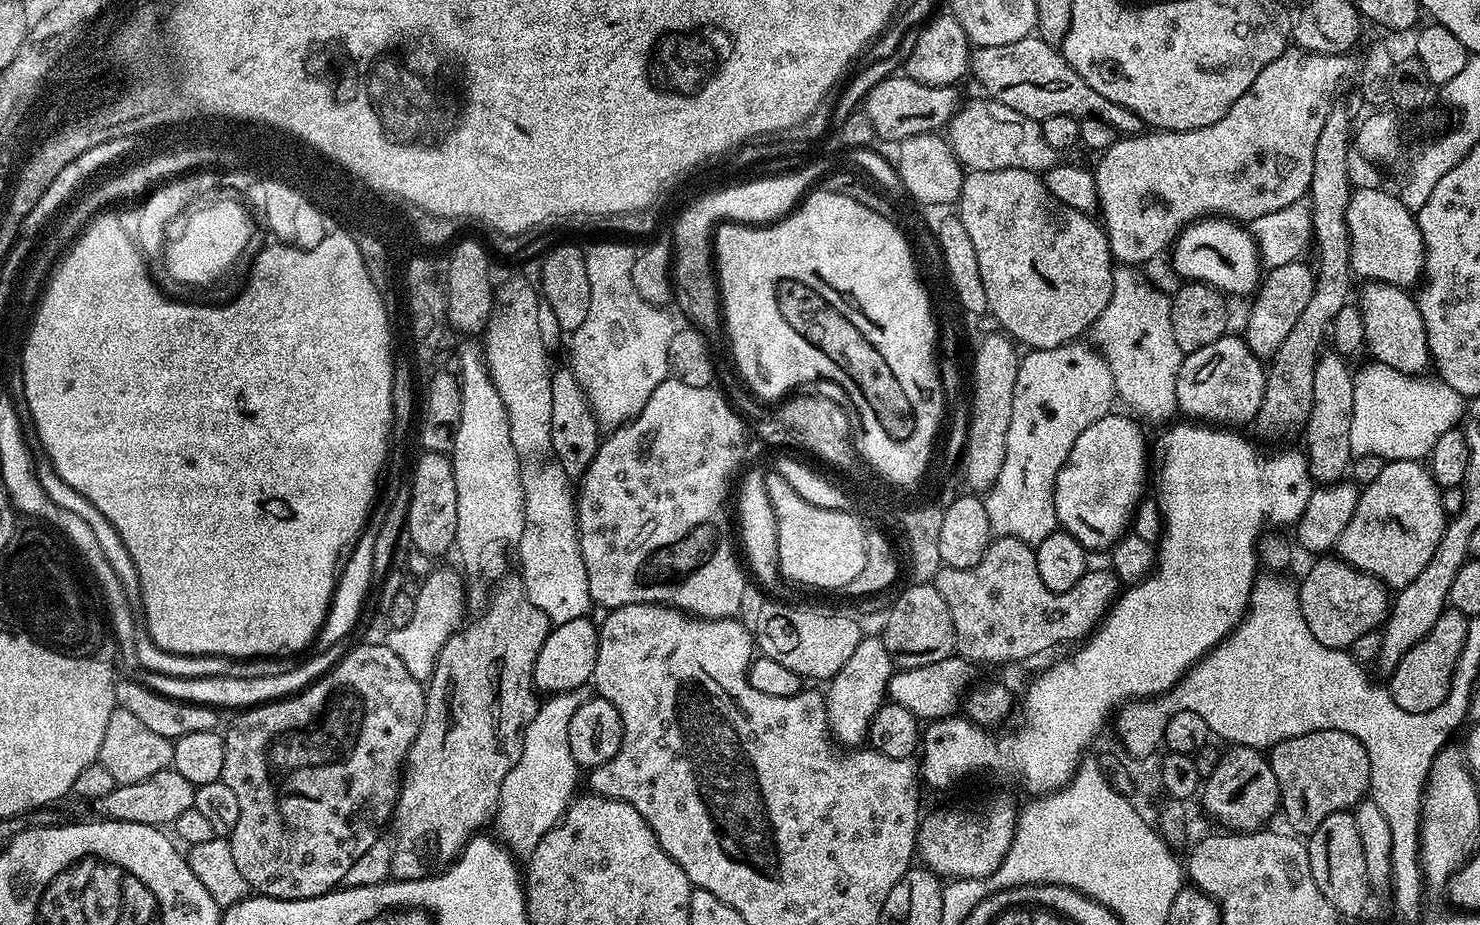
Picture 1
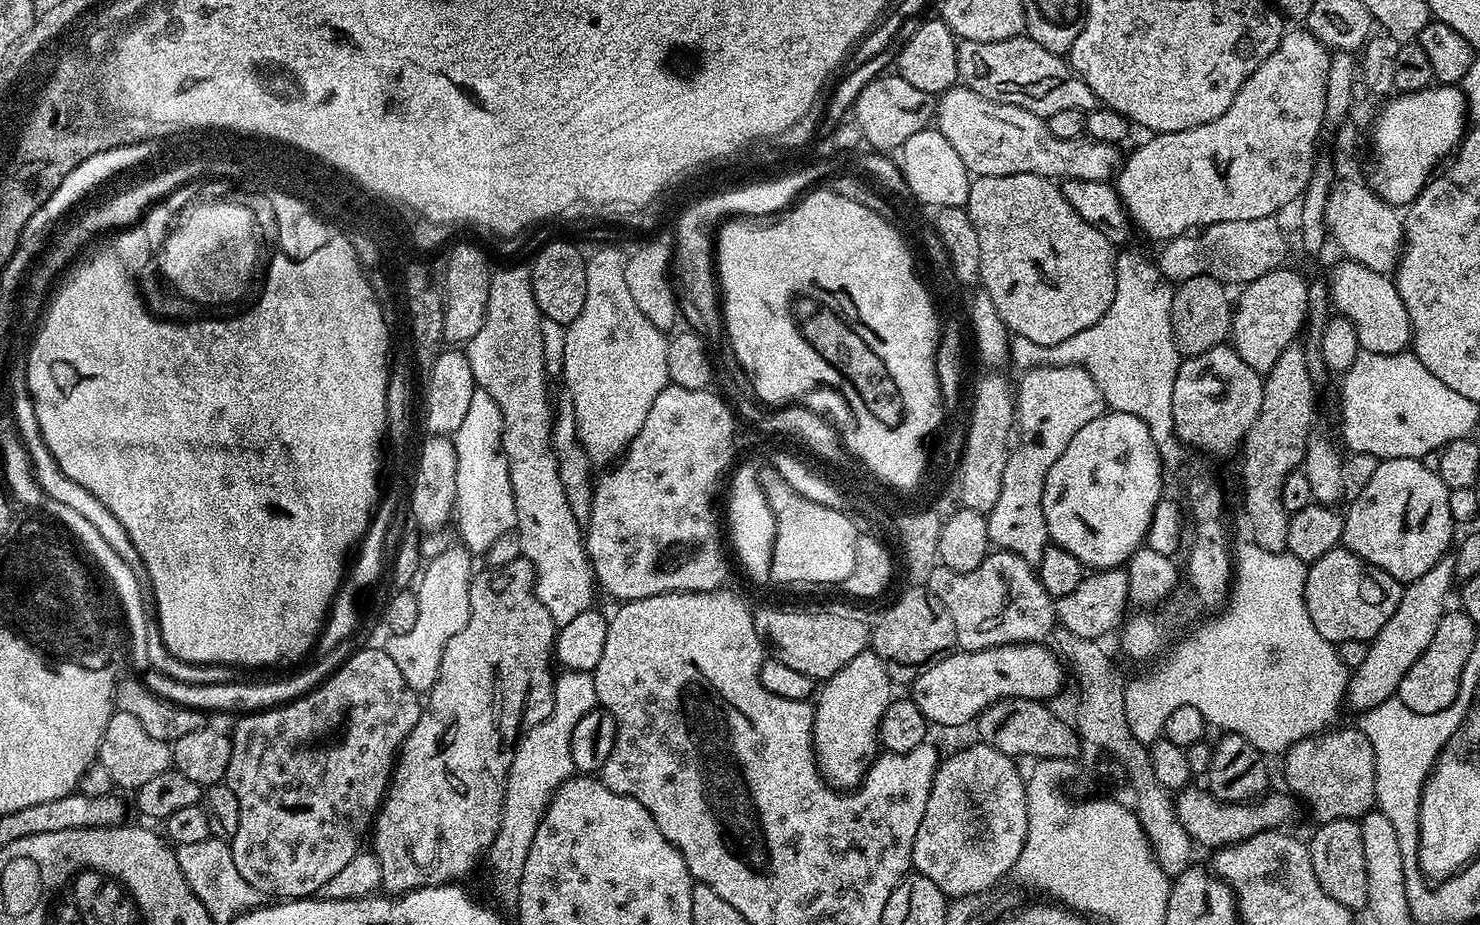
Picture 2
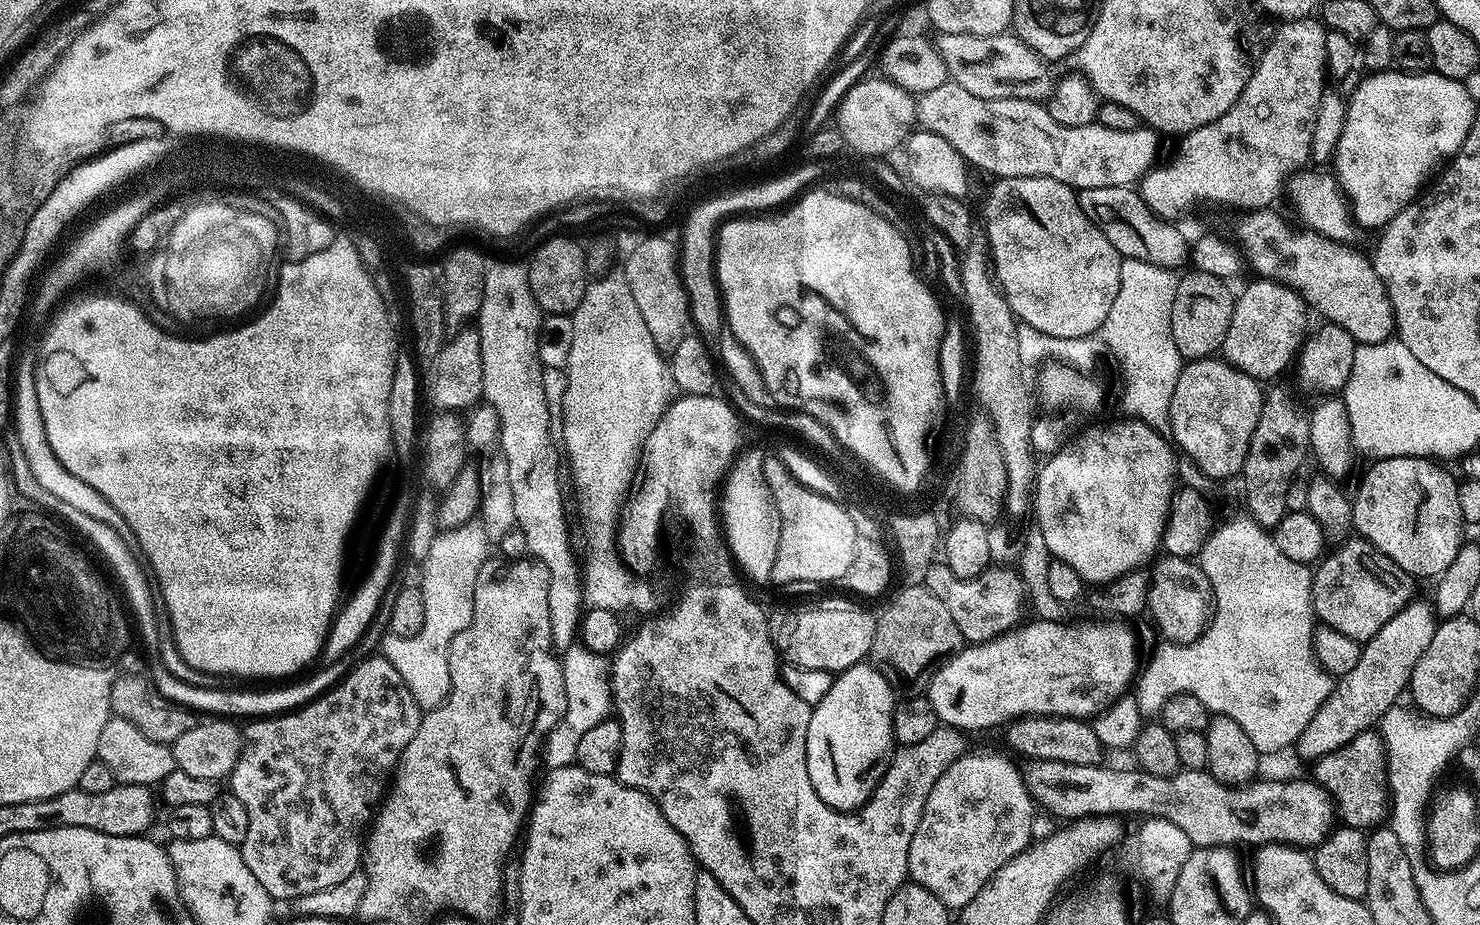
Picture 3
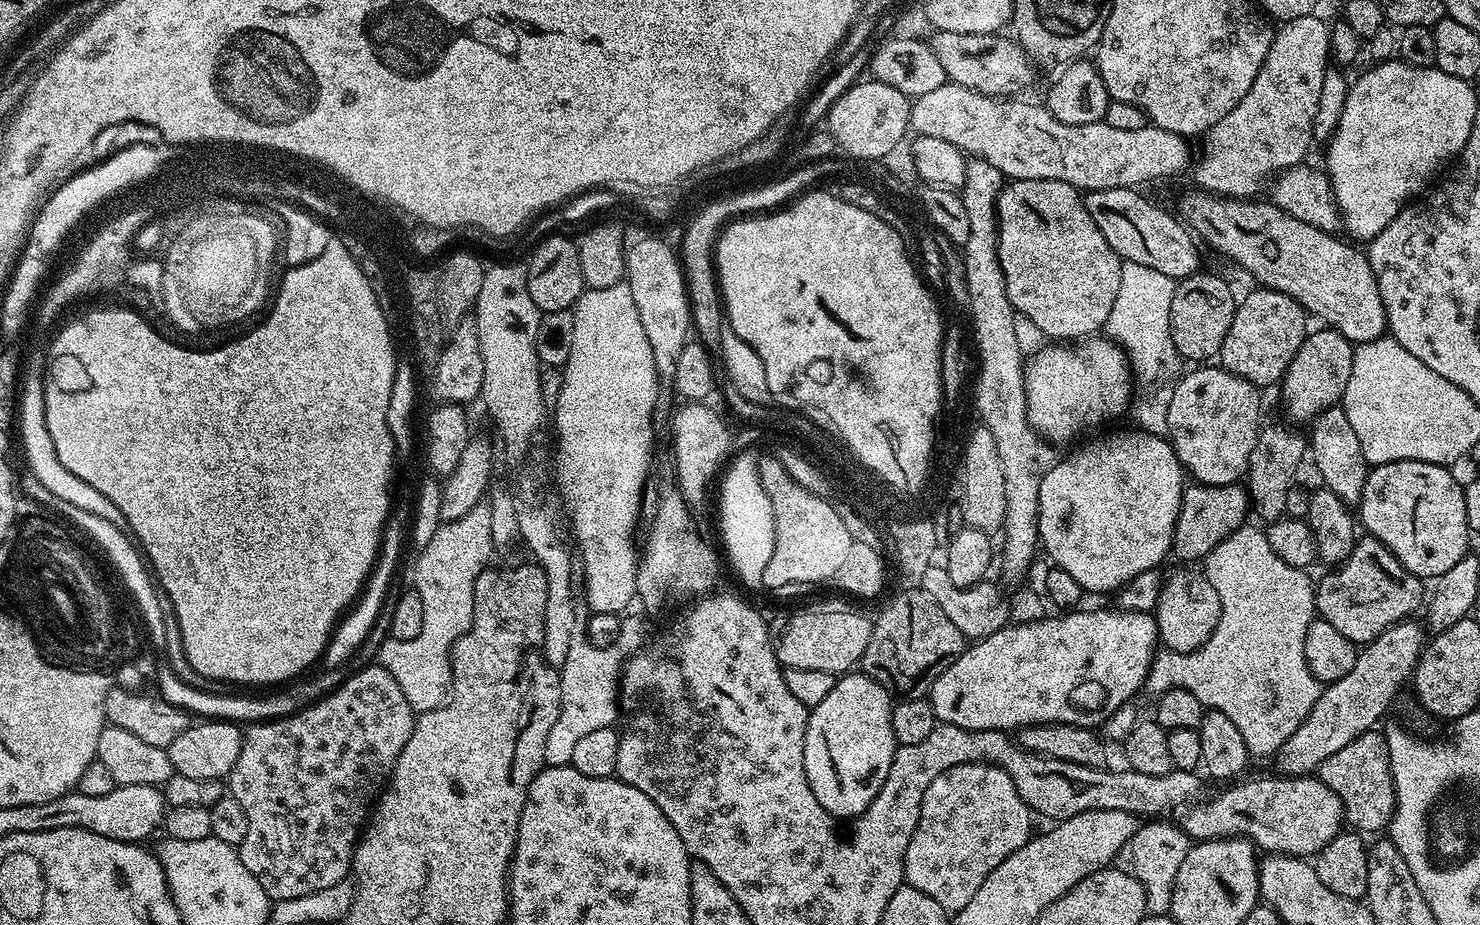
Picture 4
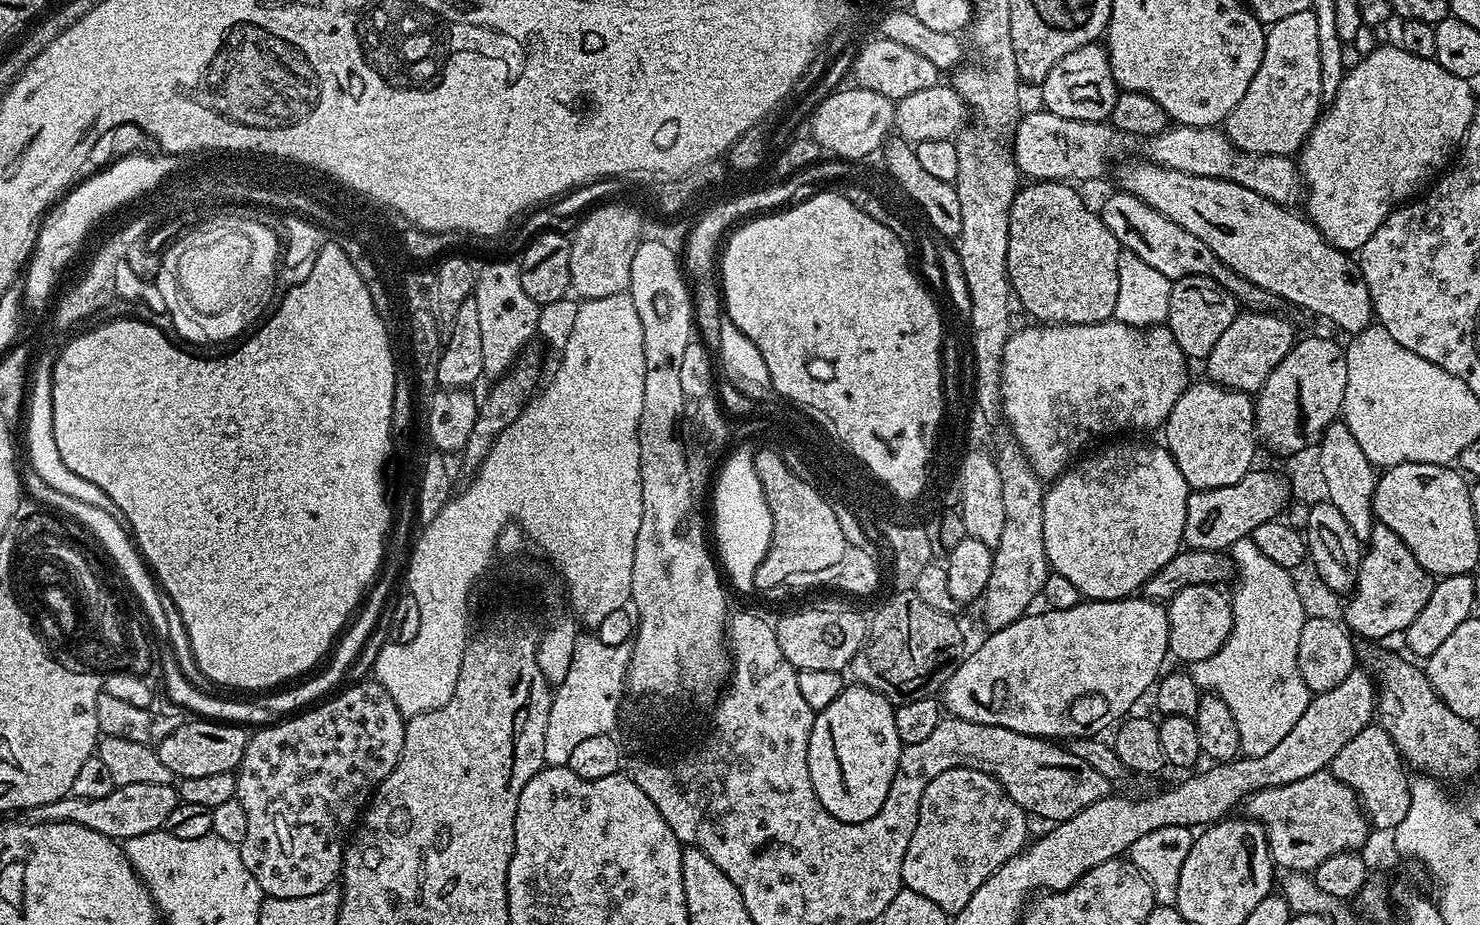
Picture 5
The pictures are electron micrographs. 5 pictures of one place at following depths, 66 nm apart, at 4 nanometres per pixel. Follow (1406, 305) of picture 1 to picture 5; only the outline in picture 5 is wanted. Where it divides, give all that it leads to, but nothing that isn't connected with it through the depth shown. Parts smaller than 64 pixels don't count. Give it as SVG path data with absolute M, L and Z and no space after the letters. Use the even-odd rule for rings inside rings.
M1139 158L1140 160L1132 160L1129 164L1121 163L1115 169L1116 176L1120 179L1119 187L1125 192L1129 192L1132 196L1137 196L1142 202L1146 202L1146 206L1154 206L1154 210L1158 210L1158 214L1166 214L1166 218L1170 218L1170 222L1178 222L1178 226L1182 226L1182 230L1190 230L1190 234L1194 234L1194 238L1198 238L1201 242L1206 242L1206 246L1210 246L1210 250L1214 250L1214 254L1218 254L1218 258L1228 268L1233 268L1242 278L1246 278L1254 286L1258 286L1262 290L1268 292L1269 297L1285 300L1288 304L1297 304L1300 308L1305 308L1308 312L1313 312L1316 316L1321 316L1324 320L1329 320L1336 328L1341 328L1347 334L1355 334L1361 332L1369 324L1373 323L1374 313L1372 303L1370 302L1370 290L1366 290L1366 282L1360 273L1360 265L1349 253L1336 248L1328 239L1321 234L1312 221L1303 215L1295 216L1295 211L1289 210L1283 204L1275 204L1272 200L1267 200L1262 194L1258 194L1254 190L1250 190L1241 184L1235 184L1229 180L1215 180L1214 178L1206 178L1205 176L1191 176L1182 170L1174 170L1173 168L1163 168L1160 164L1154 164L1147 158Z

